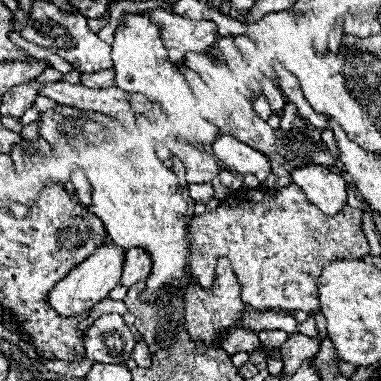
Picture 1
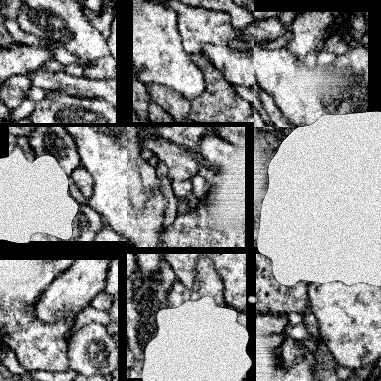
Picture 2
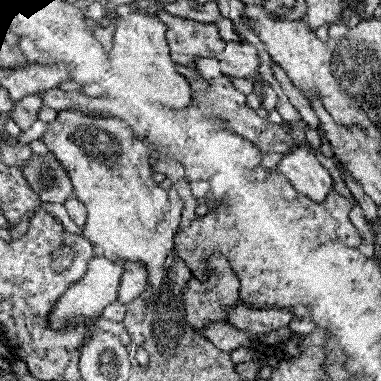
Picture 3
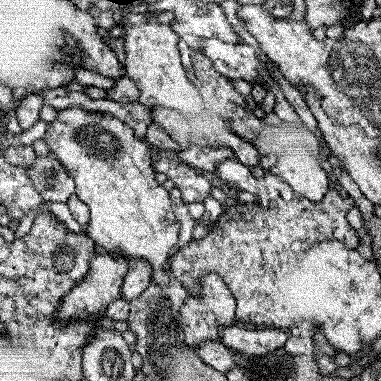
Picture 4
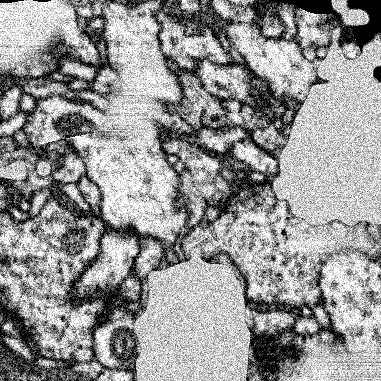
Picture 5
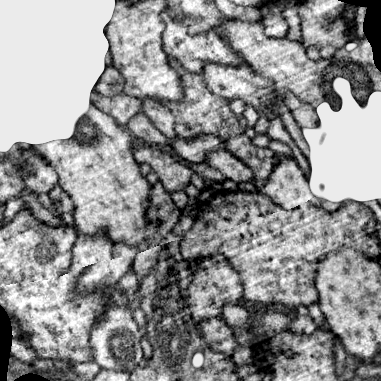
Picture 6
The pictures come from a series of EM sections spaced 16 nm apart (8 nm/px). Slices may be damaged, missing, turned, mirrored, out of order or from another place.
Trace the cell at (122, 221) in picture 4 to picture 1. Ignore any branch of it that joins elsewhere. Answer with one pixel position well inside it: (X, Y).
(138, 200)

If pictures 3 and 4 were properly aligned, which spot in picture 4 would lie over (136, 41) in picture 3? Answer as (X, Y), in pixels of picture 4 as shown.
(148, 50)

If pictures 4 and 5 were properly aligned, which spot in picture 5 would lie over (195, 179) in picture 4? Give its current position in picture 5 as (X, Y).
(206, 160)

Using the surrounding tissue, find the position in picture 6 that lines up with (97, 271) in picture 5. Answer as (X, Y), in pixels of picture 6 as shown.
(94, 271)

